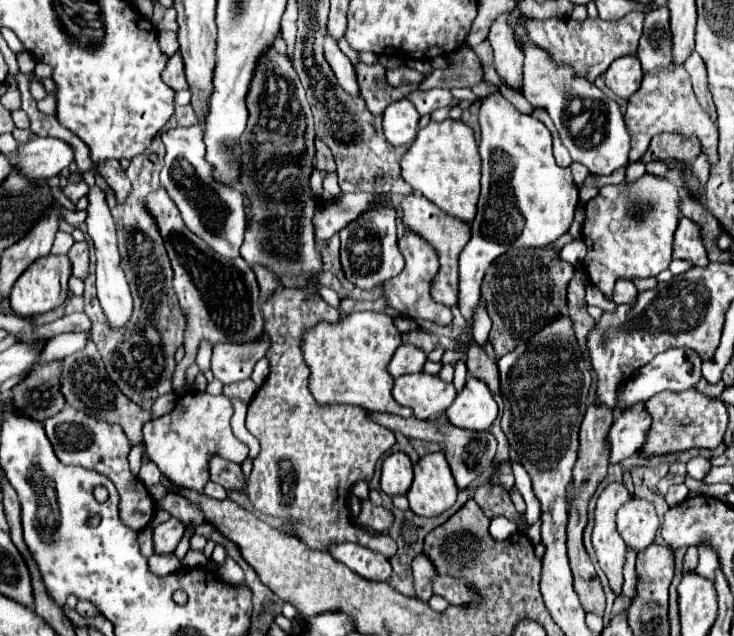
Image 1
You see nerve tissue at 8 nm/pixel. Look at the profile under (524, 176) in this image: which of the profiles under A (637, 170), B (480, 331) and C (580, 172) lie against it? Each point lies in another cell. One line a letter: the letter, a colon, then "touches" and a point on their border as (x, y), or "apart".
A: apart
B: touches (474, 311)
C: touches (572, 177)

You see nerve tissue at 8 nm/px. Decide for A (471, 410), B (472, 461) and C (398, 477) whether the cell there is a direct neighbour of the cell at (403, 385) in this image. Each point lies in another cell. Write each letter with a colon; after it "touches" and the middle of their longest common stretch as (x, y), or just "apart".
A: touches (451, 403)
B: touches (427, 419)
C: apart

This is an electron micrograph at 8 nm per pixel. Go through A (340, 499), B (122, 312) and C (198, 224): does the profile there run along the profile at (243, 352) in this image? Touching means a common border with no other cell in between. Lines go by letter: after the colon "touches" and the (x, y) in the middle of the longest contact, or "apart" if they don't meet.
A: touches (268, 344)
B: apart
C: apart

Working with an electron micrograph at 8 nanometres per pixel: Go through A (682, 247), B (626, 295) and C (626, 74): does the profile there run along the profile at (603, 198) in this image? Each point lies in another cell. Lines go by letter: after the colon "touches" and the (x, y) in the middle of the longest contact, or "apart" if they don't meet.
A: touches (673, 238)
B: touches (615, 285)
C: apart

